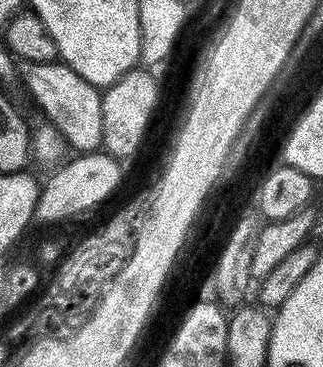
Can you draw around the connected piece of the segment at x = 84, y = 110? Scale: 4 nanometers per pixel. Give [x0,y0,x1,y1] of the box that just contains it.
[16,60,104,153]

